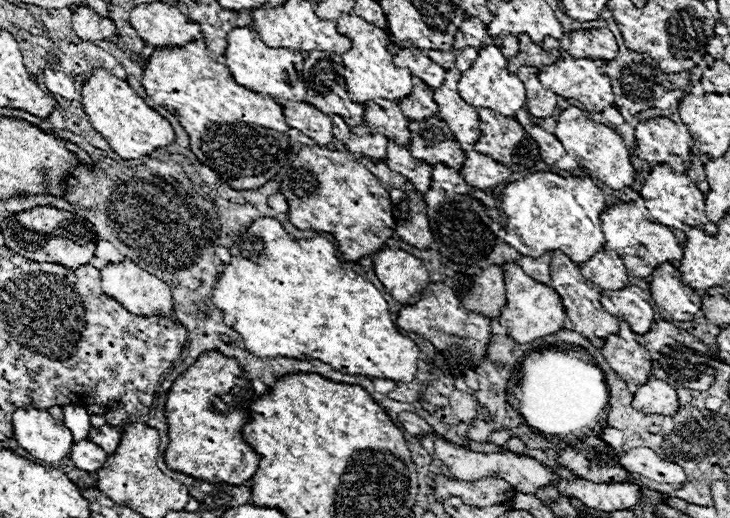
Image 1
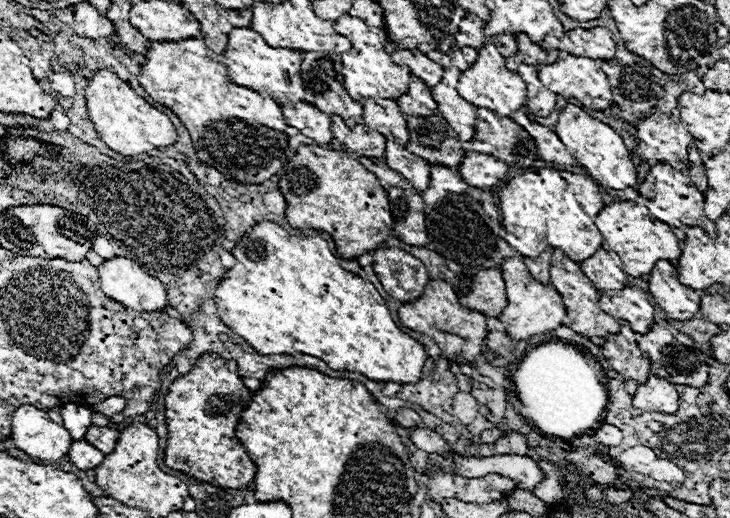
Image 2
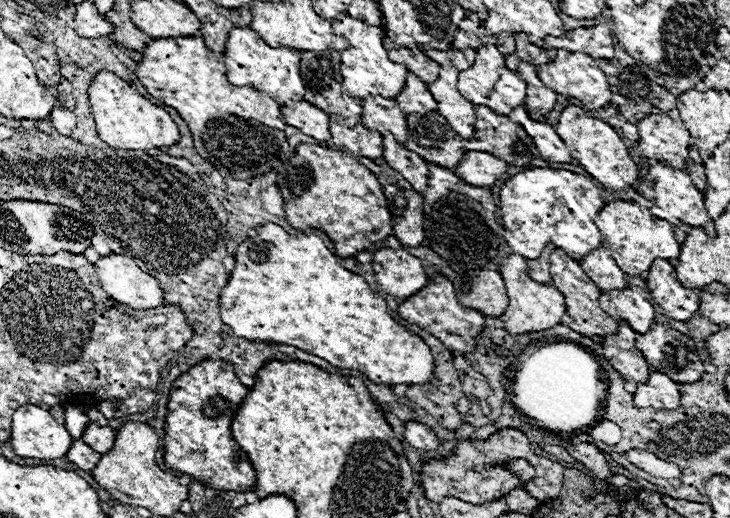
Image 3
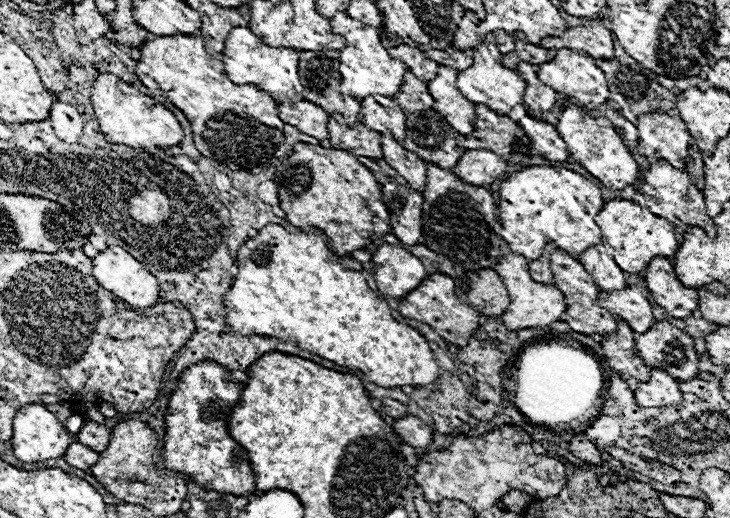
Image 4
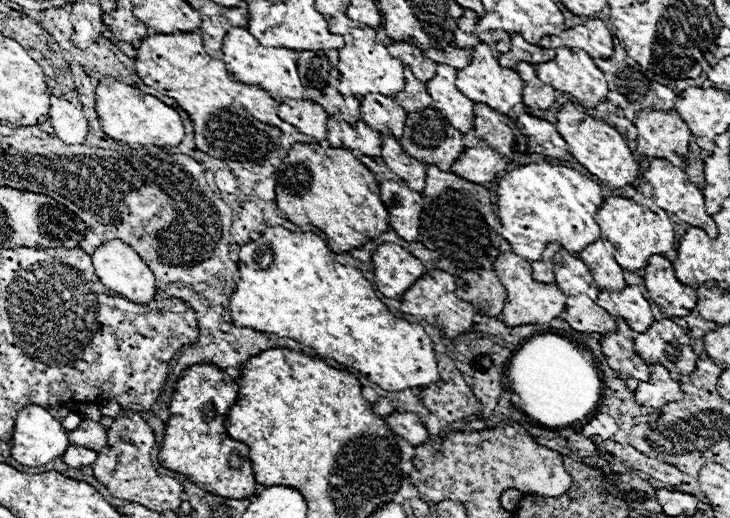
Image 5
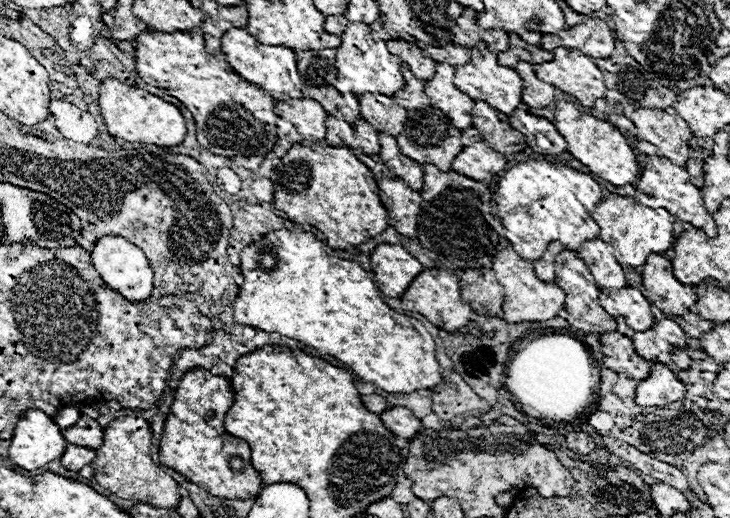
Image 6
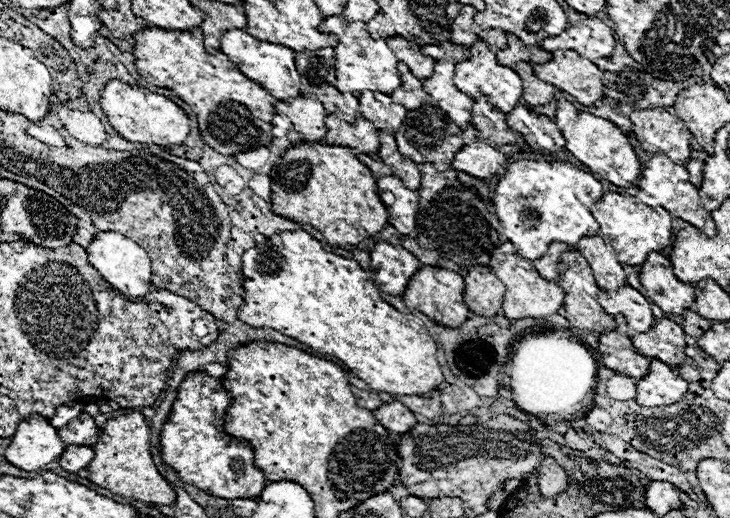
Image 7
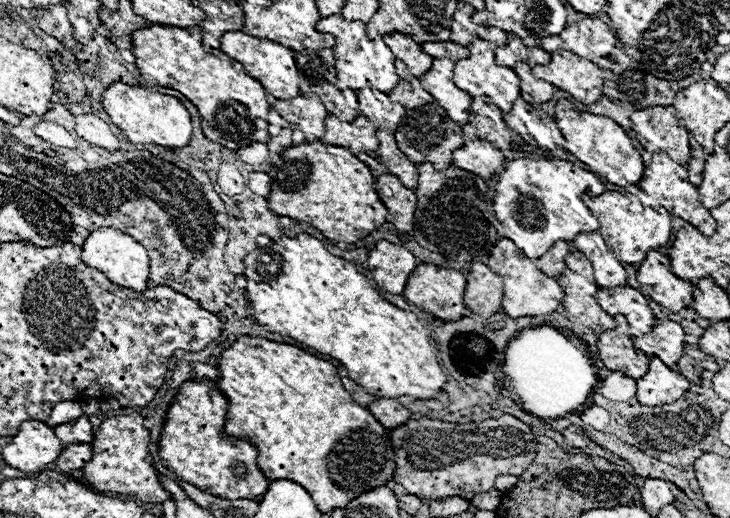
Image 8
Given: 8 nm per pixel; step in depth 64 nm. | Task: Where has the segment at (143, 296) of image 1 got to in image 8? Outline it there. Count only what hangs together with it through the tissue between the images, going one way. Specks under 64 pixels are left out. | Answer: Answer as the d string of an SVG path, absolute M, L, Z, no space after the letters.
M114 228L94 230L82 246L82 260L90 268L100 270L110 282L118 284L120 288L128 288L128 290L134 290L134 292L144 292L146 286L148 286L148 276L150 276L148 252L132 236L128 236L120 230L114 230Z

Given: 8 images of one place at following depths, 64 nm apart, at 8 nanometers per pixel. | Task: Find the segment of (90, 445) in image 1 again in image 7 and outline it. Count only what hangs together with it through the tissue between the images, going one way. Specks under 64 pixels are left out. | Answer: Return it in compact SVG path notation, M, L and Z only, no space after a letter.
M66 446L66 452L60 456L60 466L66 472L78 472L82 468L86 468L94 458L94 450L92 448L78 448L78 446Z

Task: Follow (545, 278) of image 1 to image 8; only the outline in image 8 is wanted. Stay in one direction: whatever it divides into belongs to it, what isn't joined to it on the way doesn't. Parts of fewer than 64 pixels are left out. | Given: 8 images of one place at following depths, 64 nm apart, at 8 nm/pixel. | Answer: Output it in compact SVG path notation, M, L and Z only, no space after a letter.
M556 242L544 256L540 256L538 260L534 260L536 262L536 266L546 274L546 276L552 276L552 278L556 278L556 276L560 276L562 274L562 270L566 268L566 264L564 264L564 258L566 258L566 254L570 252L570 244L568 242Z

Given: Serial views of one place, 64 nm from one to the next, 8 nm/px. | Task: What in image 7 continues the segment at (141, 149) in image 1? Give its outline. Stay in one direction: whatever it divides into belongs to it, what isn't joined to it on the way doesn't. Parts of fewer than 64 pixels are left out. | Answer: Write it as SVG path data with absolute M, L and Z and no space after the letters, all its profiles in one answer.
M110 80L100 94L100 104L104 114L108 116L110 126L128 142L156 144L170 148L180 146L190 132L188 116L184 114L184 110L166 96L154 94L146 88L132 88L130 84L124 84L120 80Z

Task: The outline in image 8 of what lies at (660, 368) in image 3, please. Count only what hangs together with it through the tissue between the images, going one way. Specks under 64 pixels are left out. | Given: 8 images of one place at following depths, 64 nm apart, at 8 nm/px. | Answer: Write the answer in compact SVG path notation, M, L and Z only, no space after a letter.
M664 318L658 320L648 334L634 336L634 346L646 356L658 356L666 366L674 368L684 354L684 330L680 324Z

